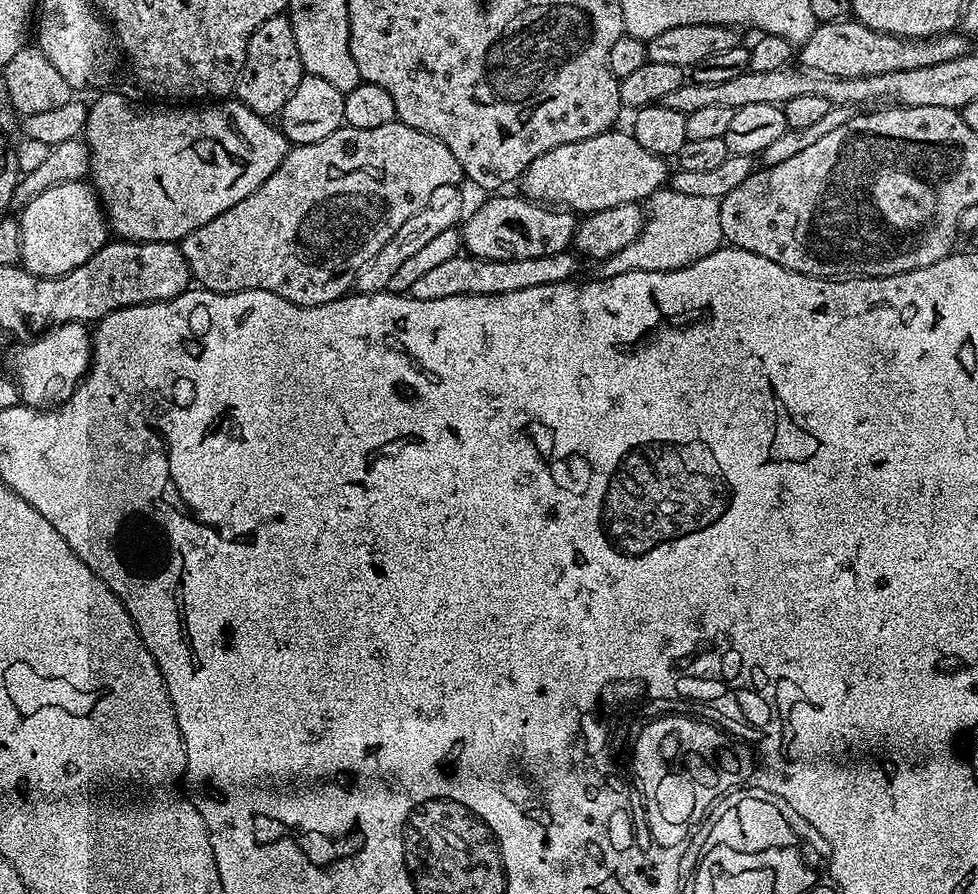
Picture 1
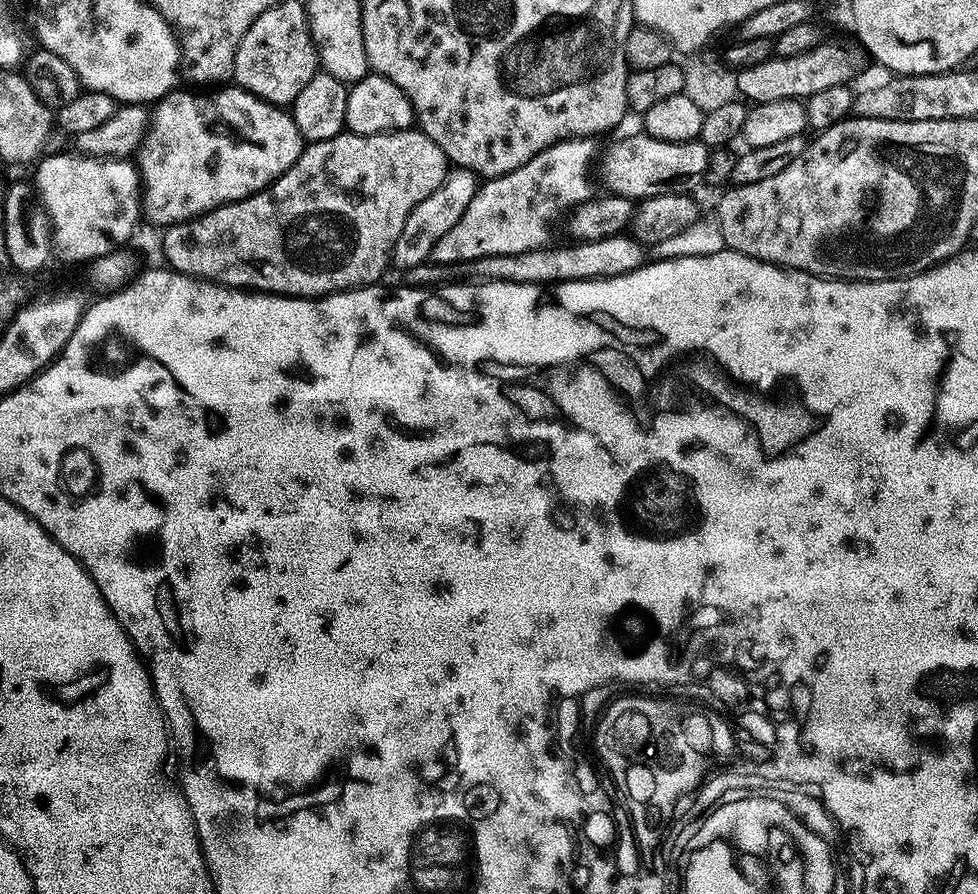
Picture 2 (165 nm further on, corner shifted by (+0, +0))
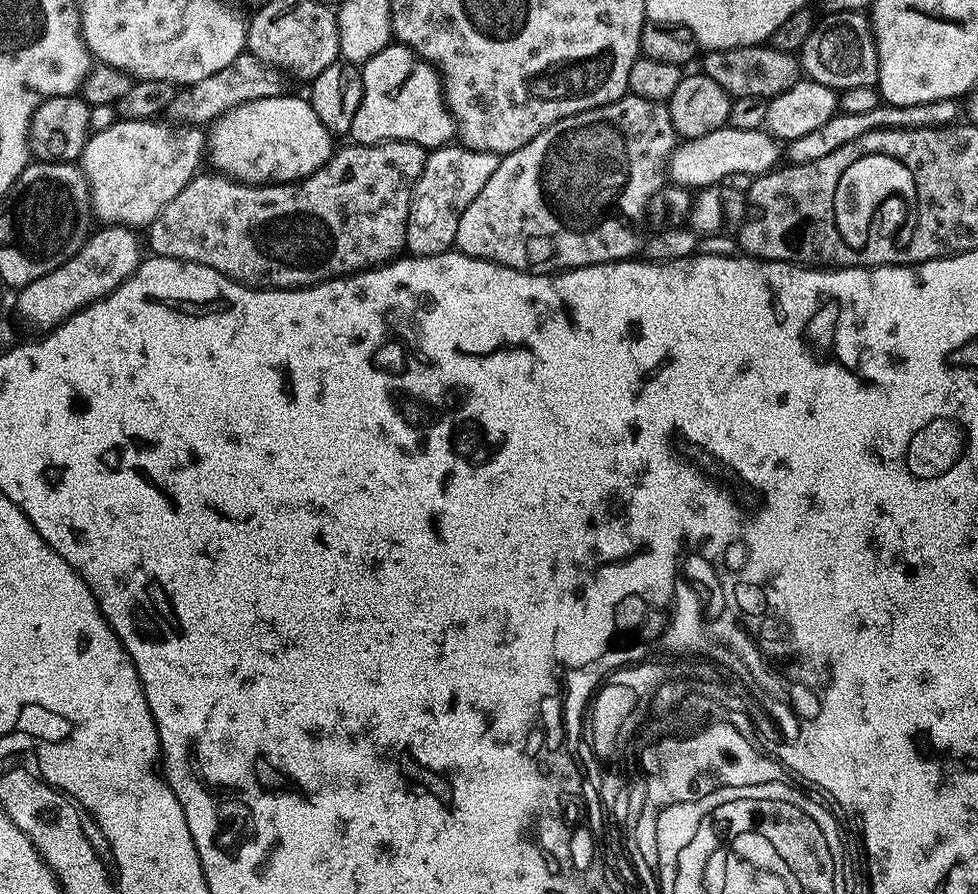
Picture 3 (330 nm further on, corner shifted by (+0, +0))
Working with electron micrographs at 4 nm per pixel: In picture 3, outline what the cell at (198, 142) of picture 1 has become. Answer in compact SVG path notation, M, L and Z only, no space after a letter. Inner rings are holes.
M287 94L235 104L211 121L209 128L212 129L206 132L207 162L209 160L216 167L213 169L219 175L241 184L263 186L269 181L299 182L305 176L317 172L334 151L334 137L326 130L326 126L322 126L322 122L318 122L318 114L314 114L311 103L307 99L299 100Z

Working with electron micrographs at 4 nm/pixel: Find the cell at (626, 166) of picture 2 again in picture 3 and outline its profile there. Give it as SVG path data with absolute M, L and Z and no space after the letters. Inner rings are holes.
M723 127L710 134L702 134L702 138L684 140L677 143L666 160L666 176L673 185L689 190L708 188L711 184L719 184L726 174L745 173L753 178L763 176L765 172L777 167L779 145L761 130L738 130Z

